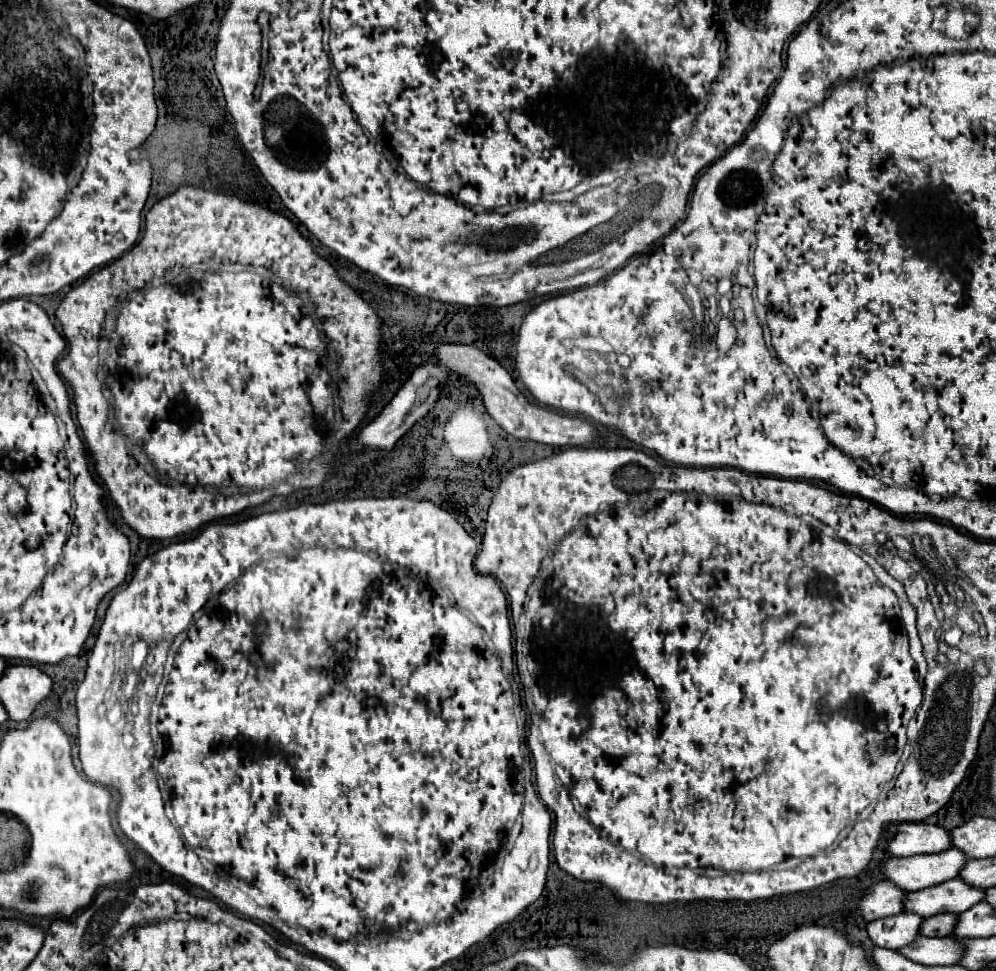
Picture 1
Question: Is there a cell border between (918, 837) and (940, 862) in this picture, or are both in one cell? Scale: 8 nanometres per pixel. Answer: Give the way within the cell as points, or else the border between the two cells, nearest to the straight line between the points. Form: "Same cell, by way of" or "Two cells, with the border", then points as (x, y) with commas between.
Two cells, with the border (893, 856), (900, 858), (914, 855), (942, 853), (942, 851), (950, 850), (951, 846)

